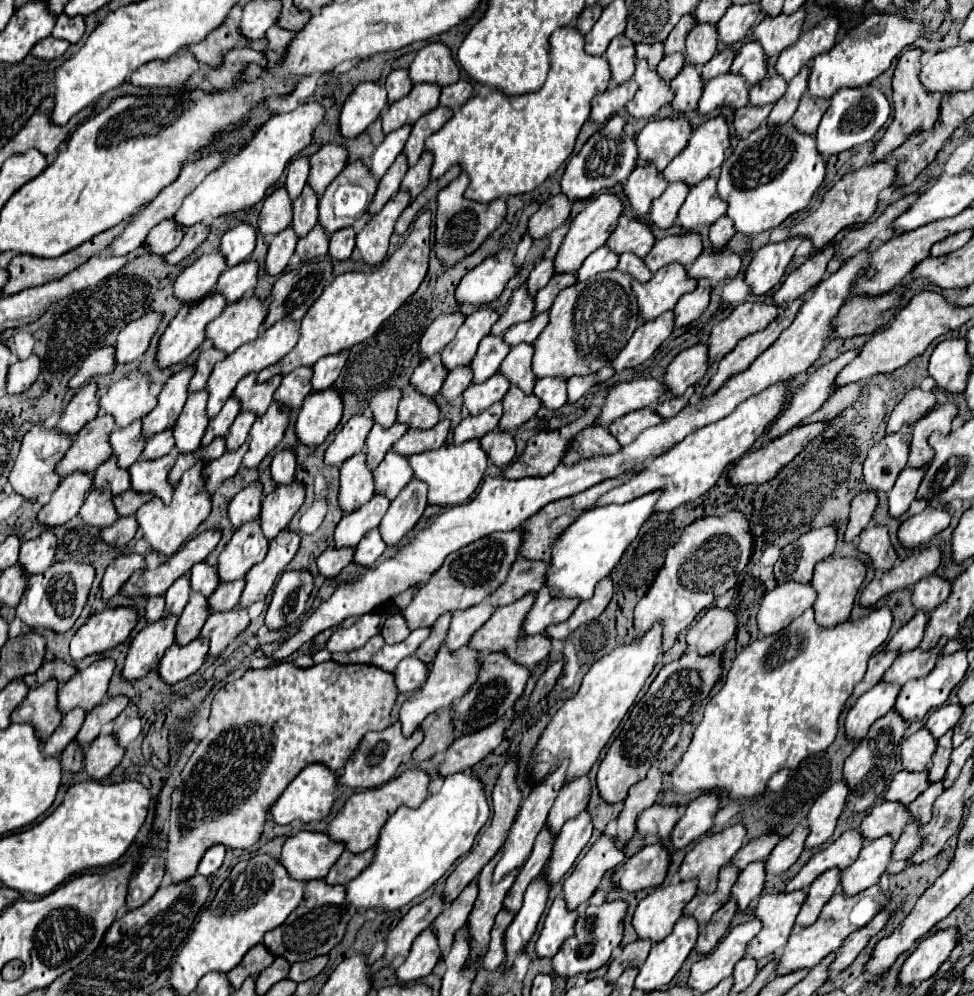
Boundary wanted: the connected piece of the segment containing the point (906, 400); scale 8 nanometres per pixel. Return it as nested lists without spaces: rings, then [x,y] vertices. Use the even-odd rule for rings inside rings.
[[[919,387],[911,389],[905,393],[905,397],[897,403],[897,407],[893,409],[889,423],[887,423],[887,433],[893,433],[895,429],[899,429],[899,425],[903,425],[903,421],[913,421],[927,415],[933,407],[935,407],[935,393],[931,391],[923,391]]]

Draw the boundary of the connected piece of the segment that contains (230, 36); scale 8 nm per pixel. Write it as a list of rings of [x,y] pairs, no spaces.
[[[235,5],[221,27],[211,31],[203,41],[189,45],[189,51],[195,55],[195,59],[207,65],[215,65],[215,61],[219,61],[219,57],[223,57],[227,49],[253,45],[257,51],[263,51],[267,47],[263,39],[259,41],[243,39],[243,35],[239,33],[239,17],[241,17],[241,9],[239,5]]]

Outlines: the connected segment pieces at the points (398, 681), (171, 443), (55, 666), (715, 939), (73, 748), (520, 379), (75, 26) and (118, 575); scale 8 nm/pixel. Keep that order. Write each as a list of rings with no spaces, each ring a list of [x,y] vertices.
[[[405,657],[393,671],[395,687],[399,693],[411,693],[423,685],[423,679],[427,679],[429,667],[419,661],[417,657]]]
[[[165,429],[163,433],[153,435],[143,451],[143,459],[157,459],[163,457],[167,453],[171,453],[175,449],[175,439],[173,439],[173,429]]]
[[[51,659],[51,661],[45,661],[33,675],[23,677],[23,681],[33,689],[49,679],[57,679],[59,683],[65,683],[73,673],[77,673],[77,667],[73,663],[63,659]]]
[[[731,897],[711,917],[711,921],[701,929],[699,939],[697,939],[697,945],[695,945],[695,951],[697,953],[703,953],[703,955],[709,953],[719,943],[719,939],[725,935],[725,931],[727,931],[727,927],[729,927],[729,923],[731,923],[731,919],[733,919],[735,913],[737,913],[737,901],[735,901],[735,897]]]
[[[73,739],[61,753],[61,765],[65,771],[77,773],[83,767],[83,747]]]
[[[519,343],[503,359],[499,373],[509,377],[509,381],[519,389],[523,389],[523,393],[533,393],[537,377],[531,369],[531,359],[533,359],[533,343]]]
[[[61,13],[55,21],[55,27],[53,27],[51,35],[55,39],[65,39],[69,43],[77,43],[83,37],[83,31],[85,31],[85,21],[83,21],[81,15],[67,17],[65,13]]]
[[[119,555],[105,571],[101,589],[103,589],[103,599],[111,599],[115,593],[119,593],[119,589],[123,587],[123,583],[139,569],[145,569],[145,555]]]

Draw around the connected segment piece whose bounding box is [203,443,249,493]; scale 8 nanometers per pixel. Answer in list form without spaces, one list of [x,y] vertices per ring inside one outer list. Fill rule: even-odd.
[[[243,443],[237,451],[225,451],[219,459],[211,459],[205,469],[203,469],[203,475],[205,475],[205,483],[207,483],[207,489],[213,493],[215,487],[219,483],[223,483],[225,479],[233,477],[243,461],[243,455],[247,453],[247,443]]]

